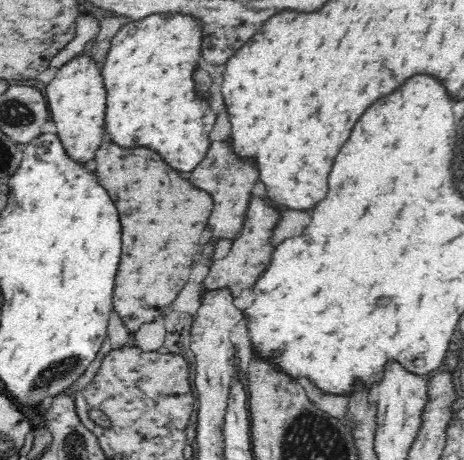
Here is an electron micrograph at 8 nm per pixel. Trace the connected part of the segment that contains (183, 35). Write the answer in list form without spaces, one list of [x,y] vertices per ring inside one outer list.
[[[154,16],[146,22],[126,21],[113,36],[106,60],[100,69],[104,89],[106,89],[106,136],[120,148],[148,148],[154,150],[170,168],[176,172],[192,172],[204,158],[209,149],[209,134],[216,122],[212,110],[194,102],[194,80],[192,70],[198,58],[200,46],[198,26],[192,18],[166,18]]]

